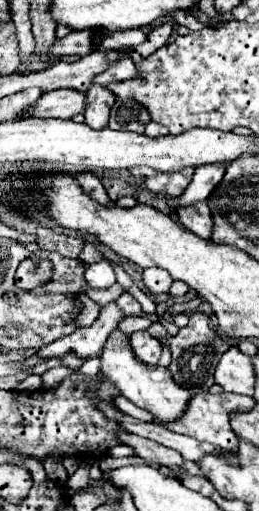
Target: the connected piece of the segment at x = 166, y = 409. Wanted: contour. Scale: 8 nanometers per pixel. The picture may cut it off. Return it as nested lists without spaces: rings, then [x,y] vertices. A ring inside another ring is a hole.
[[[116,329],[110,335],[110,339],[106,341],[106,349],[102,351],[100,359],[102,359],[102,371],[100,373],[106,375],[122,391],[122,395],[128,401],[150,411],[154,415],[154,419],[168,423],[168,421],[178,421],[184,415],[184,409],[188,407],[192,393],[184,387],[176,385],[176,381],[172,383],[172,375],[168,369],[164,369],[164,367],[148,369],[148,365],[140,365],[140,361],[136,361],[136,357],[132,357],[128,337],[122,331]]]

